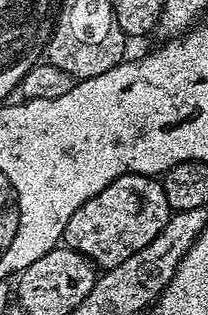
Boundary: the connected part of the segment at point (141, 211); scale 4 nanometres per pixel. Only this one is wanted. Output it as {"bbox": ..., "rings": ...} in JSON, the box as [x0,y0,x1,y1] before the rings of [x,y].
{"bbox":[64,174,171,271],"rings":[[[125,174],[112,180],[104,192],[96,192],[92,200],[80,204],[80,208],[72,212],[64,242],[90,259],[95,267],[107,271],[116,264],[124,264],[128,256],[136,256],[144,244],[152,244],[152,240],[160,236],[164,224],[168,224],[171,213],[168,196],[164,196],[164,188],[157,177]]]}

